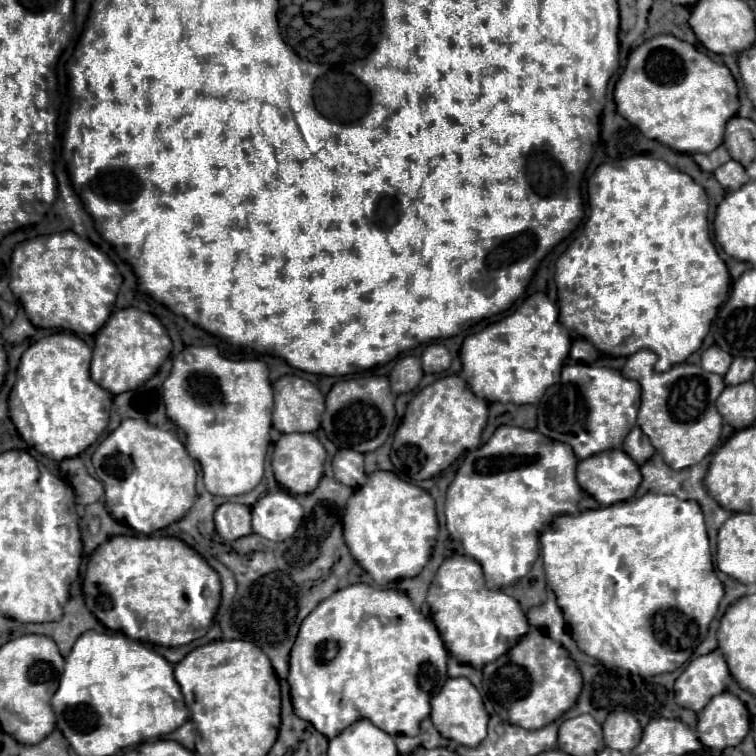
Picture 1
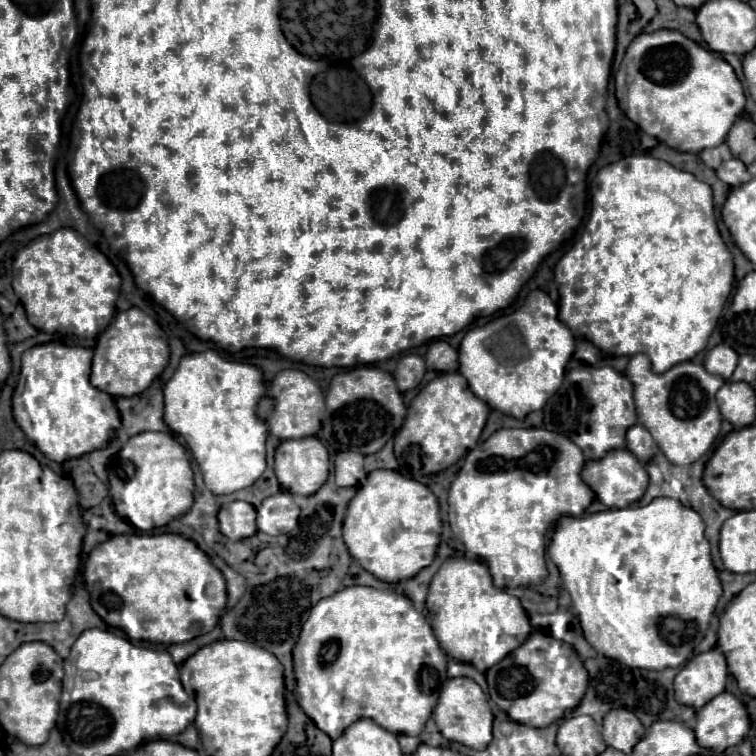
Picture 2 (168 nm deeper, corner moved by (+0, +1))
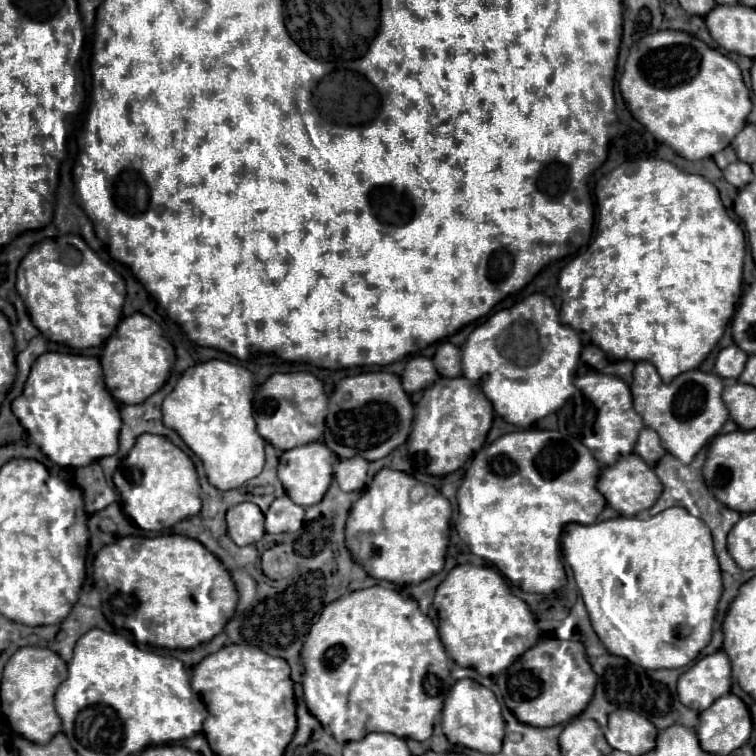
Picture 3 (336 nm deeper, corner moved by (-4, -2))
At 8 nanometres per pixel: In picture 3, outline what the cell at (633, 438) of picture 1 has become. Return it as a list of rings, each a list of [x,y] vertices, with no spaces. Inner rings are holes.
[[[643,428],[639,434],[639,440],[635,444],[635,454],[639,454],[649,466],[655,466],[657,460],[665,454],[665,448],[661,446],[661,440],[655,430]]]

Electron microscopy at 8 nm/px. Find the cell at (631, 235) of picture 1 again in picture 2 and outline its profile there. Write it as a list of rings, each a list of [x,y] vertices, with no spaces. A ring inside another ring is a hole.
[[[608,144],[602,145],[599,157],[593,163],[593,165],[602,165],[603,169],[598,170],[597,177],[591,183],[591,217],[585,225],[585,231],[583,231],[581,239],[555,265],[555,281],[557,281],[559,297],[561,297],[558,302],[558,317],[571,331],[575,331],[575,335],[585,337],[587,341],[597,345],[604,353],[629,357],[635,353],[645,353],[645,355],[649,355],[649,359],[653,363],[653,371],[663,373],[677,363],[693,359],[699,351],[705,349],[709,335],[713,333],[717,319],[725,307],[725,301],[729,299],[731,289],[733,289],[733,255],[727,251],[727,247],[719,235],[715,215],[713,215],[713,195],[711,195],[711,187],[707,183],[703,183],[703,181],[695,179],[695,175],[675,169],[667,161],[655,159],[647,153],[620,159],[622,155],[615,153]]]

